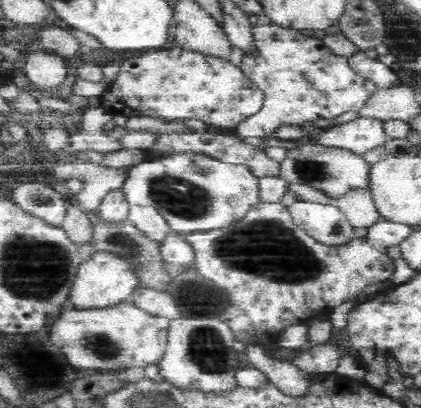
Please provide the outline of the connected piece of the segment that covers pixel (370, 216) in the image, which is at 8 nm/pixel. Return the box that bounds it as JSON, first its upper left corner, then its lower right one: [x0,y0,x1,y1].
[335,188,381,228]

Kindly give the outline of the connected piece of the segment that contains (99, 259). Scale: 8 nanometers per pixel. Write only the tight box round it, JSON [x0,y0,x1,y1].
[67,253,136,311]

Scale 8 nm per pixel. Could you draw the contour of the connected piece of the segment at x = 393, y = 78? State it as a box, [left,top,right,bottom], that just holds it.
[349,52,398,88]

